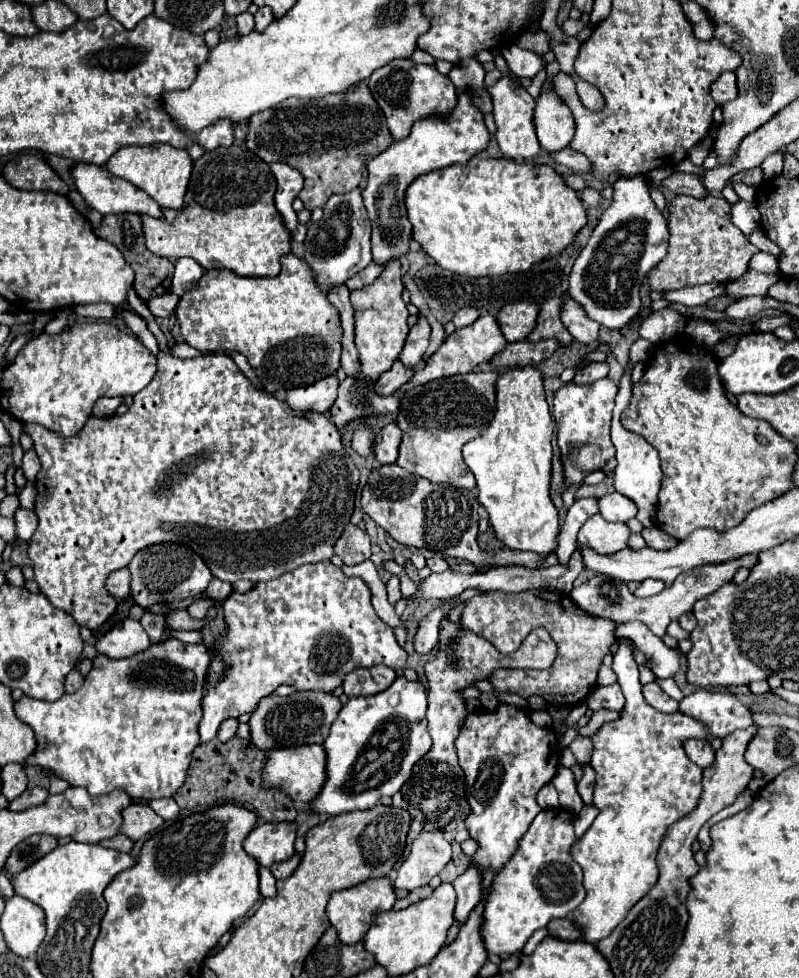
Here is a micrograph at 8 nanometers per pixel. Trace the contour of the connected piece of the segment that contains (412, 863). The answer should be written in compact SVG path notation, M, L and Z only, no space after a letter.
M421 831L411 845L411 853L399 867L395 887L407 891L423 887L435 875L439 875L449 861L451 861L451 845L445 841L443 833Z

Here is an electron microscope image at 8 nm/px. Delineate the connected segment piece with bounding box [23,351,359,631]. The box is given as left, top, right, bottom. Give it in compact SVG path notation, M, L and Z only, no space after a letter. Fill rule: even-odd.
M159 353L157 355L157 373L151 379L151 383L141 389L129 407L125 415L117 417L105 417L97 419L91 417L85 427L79 431L75 437L59 437L57 433L51 433L43 425L37 423L27 423L23 425L23 431L33 439L35 451L41 459L41 471L37 473L37 499L35 499L35 515L39 519L37 531L33 533L29 541L29 559L33 563L33 571L37 577L37 585L41 593L57 607L69 613L79 625L85 625L89 629L101 627L115 611L117 611L117 599L111 597L105 589L105 579L107 571L101 565L111 565L111 573L117 569L123 569L129 565L131 557L139 551L145 549L147 545L157 545L157 543L193 543L195 553L203 557L207 567L211 569L213 577L235 583L239 579L249 579L253 583L257 581L269 581L275 577L281 577L287 571L297 569L299 565L305 563L317 563L333 557L333 547L339 535L343 533L343 527L349 523L349 515L353 513L353 501L355 501L355 491L359 483L359 469L353 461L351 455L347 455L341 435L337 427L327 419L327 415L307 411L299 413L291 409L285 401L275 399L269 393L257 391L249 379L239 371L235 361L225 355L225 353L213 353L213 355L201 355L195 359L175 359L169 353ZM171 473L183 473L183 477L171 477Z

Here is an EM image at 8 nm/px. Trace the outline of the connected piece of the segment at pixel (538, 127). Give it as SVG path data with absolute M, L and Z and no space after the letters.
M545 81L539 97L535 99L535 131L545 151L559 151L569 145L575 133L575 121L571 111L553 89L551 81Z

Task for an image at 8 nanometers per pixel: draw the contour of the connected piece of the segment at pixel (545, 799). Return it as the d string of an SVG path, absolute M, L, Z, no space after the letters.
M547 783L547 785L537 793L537 803L541 805L541 809L559 807L559 799L557 799L557 791L555 791L553 783Z

